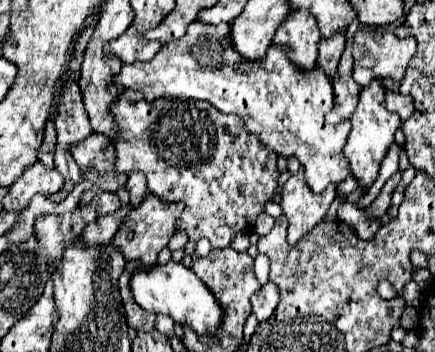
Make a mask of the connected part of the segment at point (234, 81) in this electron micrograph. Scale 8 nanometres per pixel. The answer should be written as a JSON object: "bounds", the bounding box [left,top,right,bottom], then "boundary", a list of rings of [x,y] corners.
{"bounds":[116,21,351,193],"boundary":[[[194,21],[182,39],[162,45],[152,61],[122,65],[122,71],[116,77],[116,85],[140,91],[146,101],[162,97],[186,97],[194,101],[208,101],[220,113],[240,115],[248,133],[254,133],[270,151],[284,157],[296,157],[300,161],[306,171],[306,183],[314,193],[322,193],[330,183],[340,183],[350,175],[348,161],[342,152],[351,130],[350,121],[343,121],[340,125],[328,125],[324,121],[324,115],[334,105],[332,83],[324,75],[324,71],[318,65],[312,71],[300,69],[288,59],[284,45],[272,45],[266,57],[260,61],[242,59],[230,43],[228,23],[204,25],[200,21]]]}

